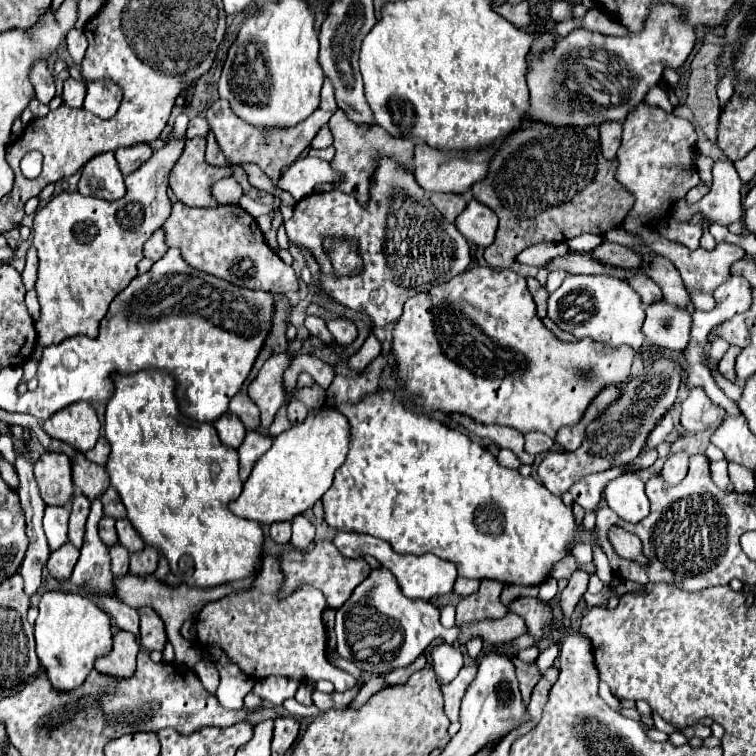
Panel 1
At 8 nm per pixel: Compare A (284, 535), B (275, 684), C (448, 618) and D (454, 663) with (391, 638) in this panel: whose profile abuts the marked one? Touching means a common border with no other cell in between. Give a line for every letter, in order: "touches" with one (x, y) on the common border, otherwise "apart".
A: apart
B: apart
C: touches (440, 621)
D: touches (449, 643)

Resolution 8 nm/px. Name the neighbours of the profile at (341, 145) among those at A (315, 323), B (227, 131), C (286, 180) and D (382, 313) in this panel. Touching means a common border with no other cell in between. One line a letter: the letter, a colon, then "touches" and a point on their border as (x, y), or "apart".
A: apart
B: touches (331, 115)
C: touches (333, 172)
D: touches (371, 181)

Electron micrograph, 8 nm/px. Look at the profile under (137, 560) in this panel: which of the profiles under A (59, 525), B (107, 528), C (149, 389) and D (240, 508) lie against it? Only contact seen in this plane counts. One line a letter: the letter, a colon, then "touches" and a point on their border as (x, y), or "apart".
A: apart
B: apart
C: touches (154, 547)
D: apart

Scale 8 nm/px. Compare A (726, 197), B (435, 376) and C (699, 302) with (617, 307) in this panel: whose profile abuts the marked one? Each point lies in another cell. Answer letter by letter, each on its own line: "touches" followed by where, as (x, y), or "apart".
A: apart
B: touches (607, 343)
C: apart

